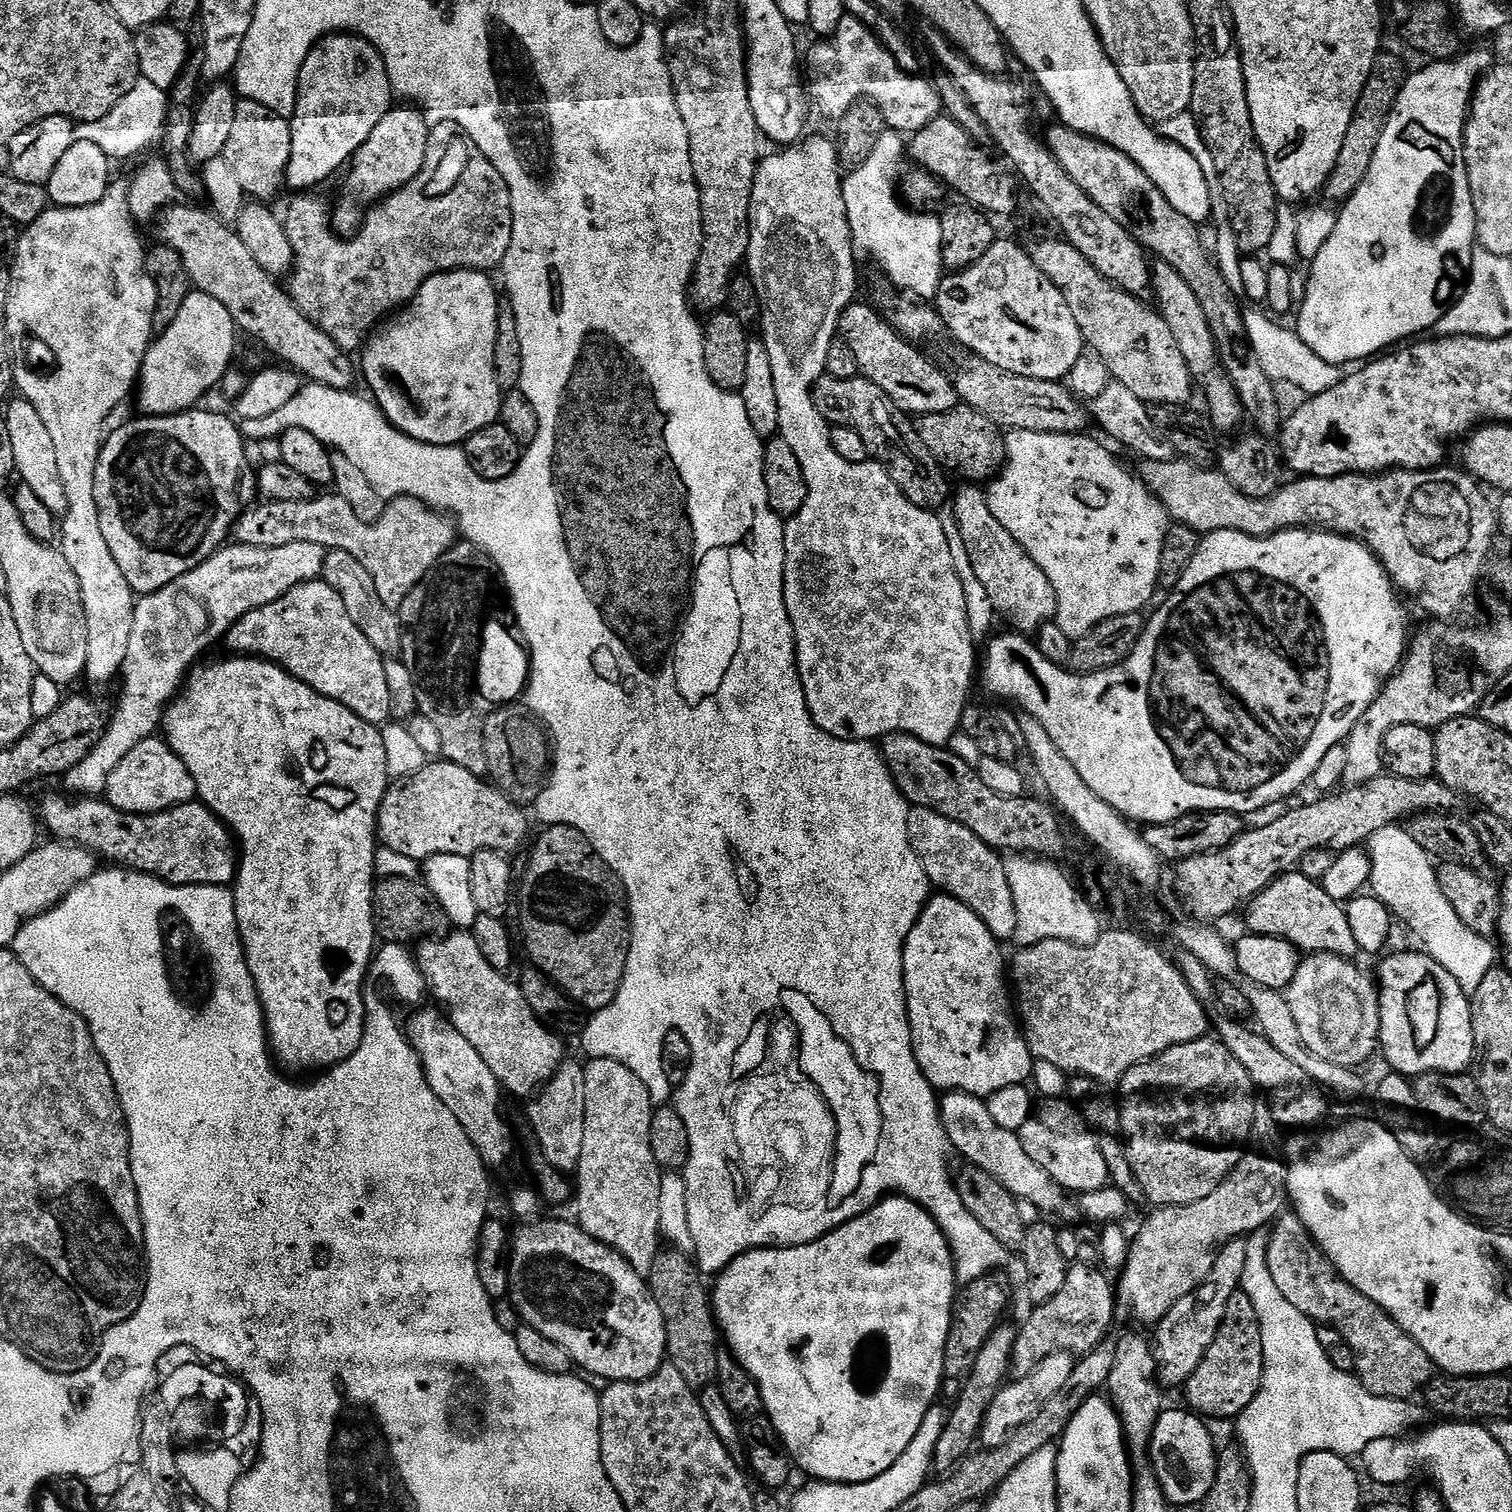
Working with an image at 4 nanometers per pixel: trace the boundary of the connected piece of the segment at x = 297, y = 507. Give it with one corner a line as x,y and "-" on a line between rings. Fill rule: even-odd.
317,494
306,502
260,502
251,510
246,510
236,522
234,540
237,544
245,544
254,548
273,548
274,546
286,546
290,542
314,542
325,550
336,549
352,554
354,558
366,566
367,573
374,578
375,589
378,595
391,610
398,610
402,602
424,579
434,565
445,556
452,545
457,543
458,529
445,513
428,508
420,500
409,496
400,496
396,500
389,500
385,506
385,512
372,524
362,522
351,510
349,503
338,495

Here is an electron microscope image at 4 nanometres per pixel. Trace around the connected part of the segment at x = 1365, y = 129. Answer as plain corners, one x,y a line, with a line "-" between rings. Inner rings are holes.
1387,54
1376,57
1370,70
1370,78
1366,78
1366,86
1362,86
1358,106
1354,106
1354,118
1350,118
1346,138
1342,138
1342,151
1338,154
1338,162
1334,162
1334,170
1324,183
1323,195
1326,194
1337,202
1343,202
1351,198
1354,190
1358,190
1358,186
1362,186
1362,178
1366,178
1370,162
1374,162
1374,150
1378,150
1382,130
1390,118
1393,106
1396,105
1398,94
1404,89
1405,79
1404,64
1398,57

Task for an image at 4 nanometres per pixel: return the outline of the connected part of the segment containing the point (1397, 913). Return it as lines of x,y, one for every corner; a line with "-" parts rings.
1395,824
1378,830
1378,834
1369,838
1366,851
1372,865
1371,895
1378,897
1393,917
1400,919
1401,916
1408,923
1416,939
1415,947
1423,956
1434,958
1434,962
1438,962
1446,974
1452,975
1454,982
1458,982
1464,992
1476,992
1482,978
1497,967
1498,948
1489,937
1474,934
1474,930
1470,930
1470,926
1458,918
1454,906
1450,906
1446,894
1442,894
1433,857
1422,850
1414,838
1410,838
1407,827

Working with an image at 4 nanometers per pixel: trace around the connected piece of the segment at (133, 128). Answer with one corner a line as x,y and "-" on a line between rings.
141,78
134,86
134,90
130,90
130,94
126,94
126,98
122,98
122,102
118,102
118,106
114,106
111,116
89,124
77,123
76,138
97,143
102,150
109,154
124,152
128,148
130,155
140,156
151,144
159,145
161,143
164,135
164,123
168,117
169,99
169,93
165,89
154,86
154,82

